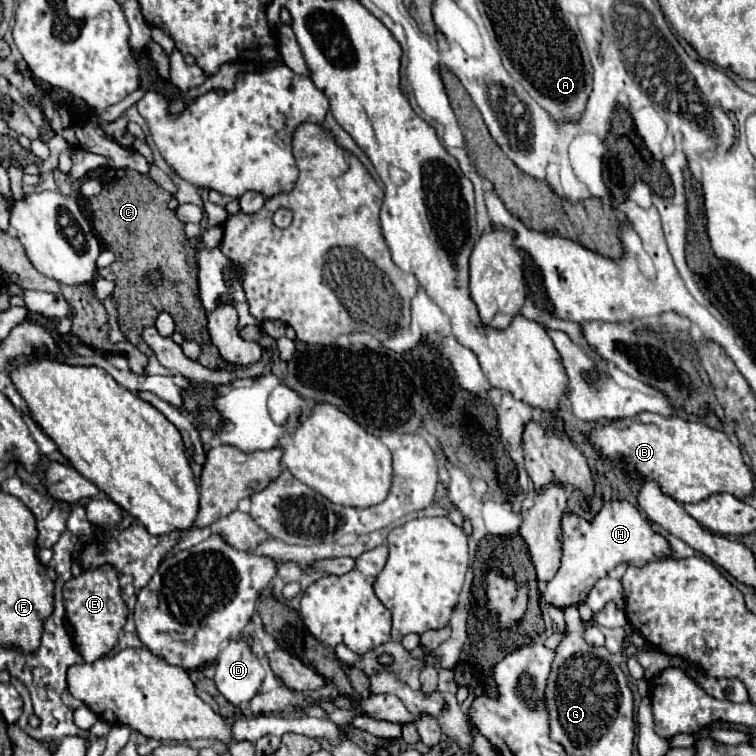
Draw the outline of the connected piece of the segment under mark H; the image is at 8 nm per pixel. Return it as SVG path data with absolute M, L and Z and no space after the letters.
M611 500L605 502L601 512L593 518L593 522L587 522L579 516L565 514L563 516L563 560L557 576L547 582L547 588L543 592L543 598L557 606L577 606L585 602L589 590L593 584L607 576L609 570L613 570L621 562L629 562L631 566L643 566L653 560L669 558L671 550L667 540L657 534L651 524L639 514L635 506L623 500Z

